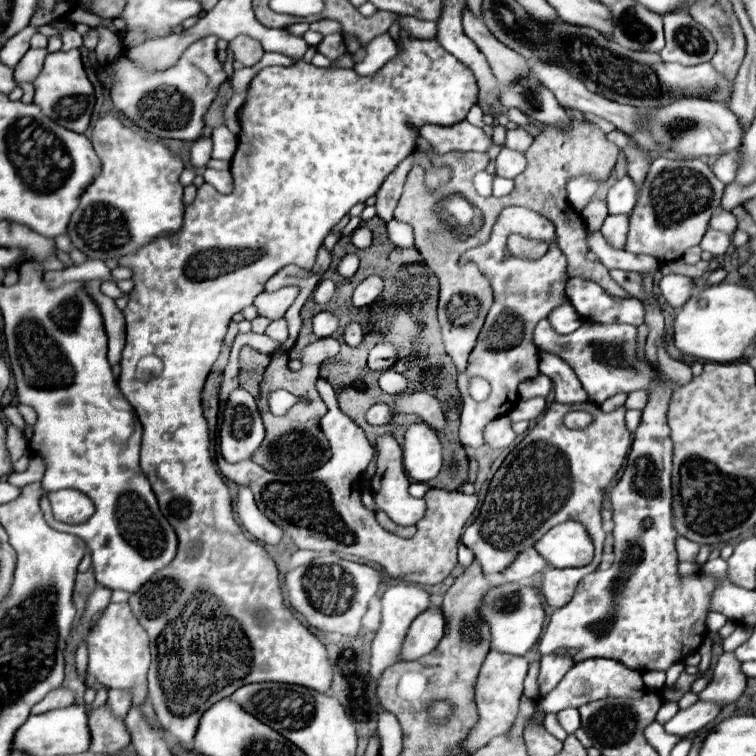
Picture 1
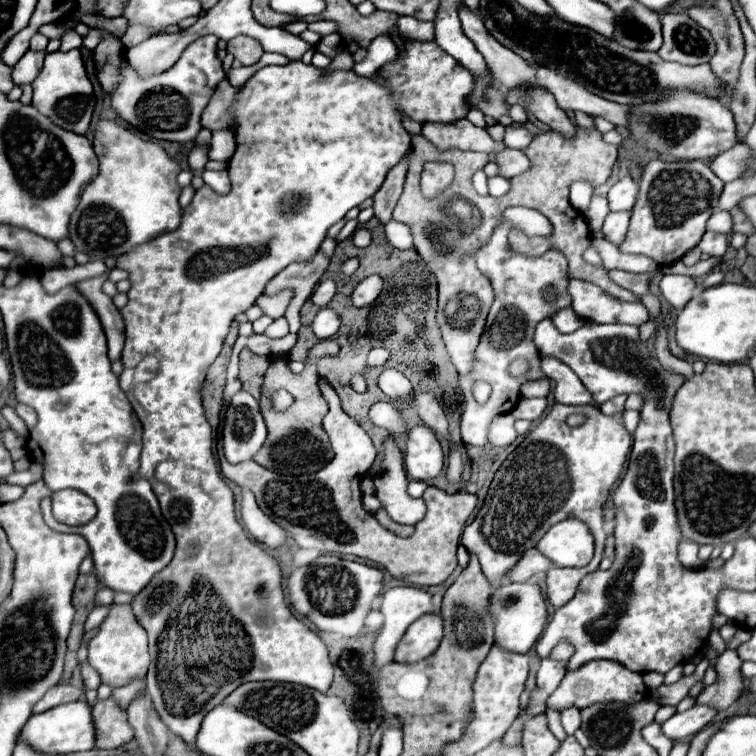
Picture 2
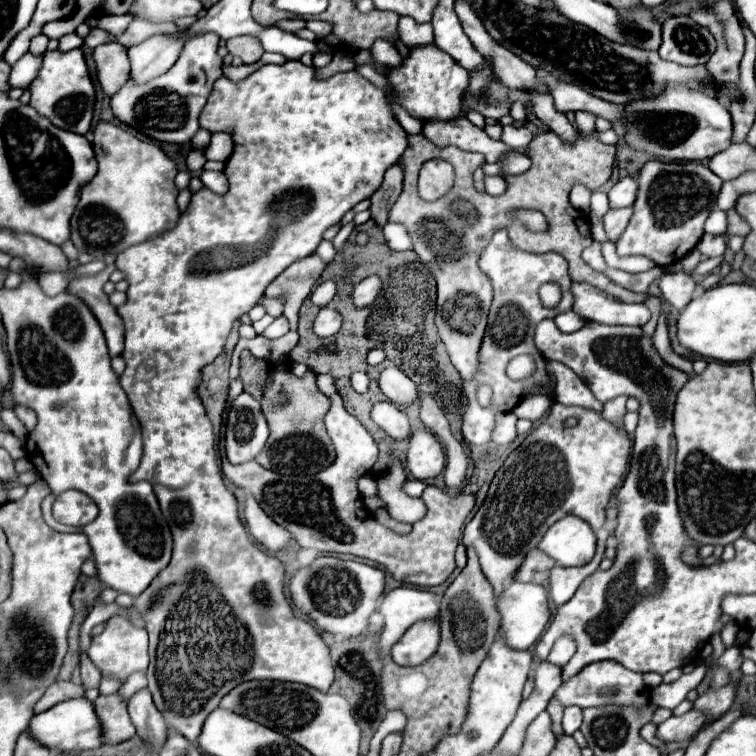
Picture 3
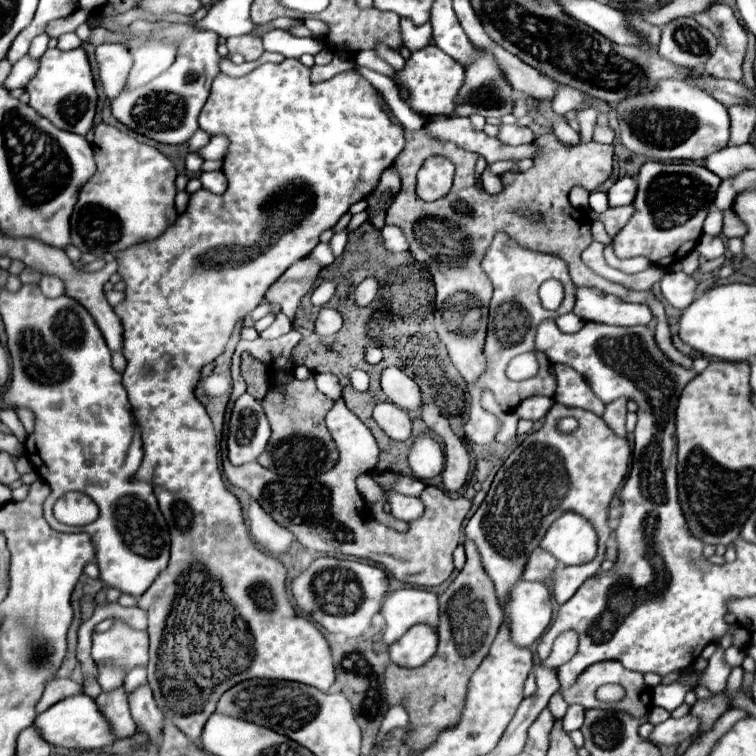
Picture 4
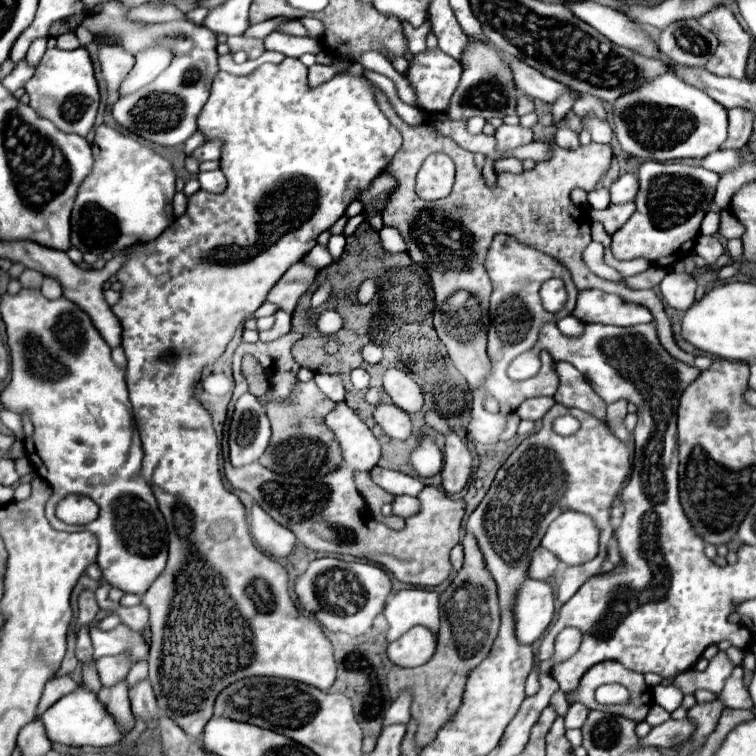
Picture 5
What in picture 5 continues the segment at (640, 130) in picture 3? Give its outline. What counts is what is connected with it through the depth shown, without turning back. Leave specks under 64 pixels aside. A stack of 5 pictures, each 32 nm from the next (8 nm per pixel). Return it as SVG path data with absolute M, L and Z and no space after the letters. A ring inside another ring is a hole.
M658 76L656 80L644 84L642 88L620 96L614 104L614 134L620 142L620 146L638 158L644 160L656 160L656 162L668 162L676 158L706 158L710 152L716 152L724 140L728 138L728 114L722 104L712 100L706 92L692 88L678 76Z

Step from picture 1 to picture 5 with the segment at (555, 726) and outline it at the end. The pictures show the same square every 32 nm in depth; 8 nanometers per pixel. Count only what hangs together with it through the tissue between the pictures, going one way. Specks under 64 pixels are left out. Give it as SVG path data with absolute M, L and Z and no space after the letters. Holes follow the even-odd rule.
M558 690L551 698L550 705L554 708L558 716L565 716L569 705L566 701L565 693Z

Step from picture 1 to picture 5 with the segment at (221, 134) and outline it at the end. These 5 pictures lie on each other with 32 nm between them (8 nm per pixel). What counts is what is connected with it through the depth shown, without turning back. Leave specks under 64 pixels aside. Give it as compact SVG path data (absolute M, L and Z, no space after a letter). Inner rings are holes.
M216 138L216 140L210 140L210 142L206 142L204 146L200 146L200 148L196 148L194 150L194 158L198 158L198 160L220 160L220 156L222 156L222 146L224 146L224 140L220 140L220 138Z

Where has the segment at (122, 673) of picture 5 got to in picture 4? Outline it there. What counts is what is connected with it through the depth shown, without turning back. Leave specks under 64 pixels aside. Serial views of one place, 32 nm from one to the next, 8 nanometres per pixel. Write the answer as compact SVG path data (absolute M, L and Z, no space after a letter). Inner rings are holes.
M106 664L98 666L98 670L100 670L100 678L98 678L98 682L100 682L102 692L112 692L112 690L116 690L116 688L122 686L122 678L124 678L124 676L122 676L120 672L108 668Z

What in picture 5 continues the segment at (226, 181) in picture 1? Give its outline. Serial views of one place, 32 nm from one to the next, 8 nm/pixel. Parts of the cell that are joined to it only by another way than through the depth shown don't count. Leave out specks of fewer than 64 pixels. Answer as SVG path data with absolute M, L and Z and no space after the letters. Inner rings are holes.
M212 170L212 172L200 172L198 174L198 180L200 180L200 186L202 190L208 190L208 192L224 192L226 188L226 178L220 170Z

